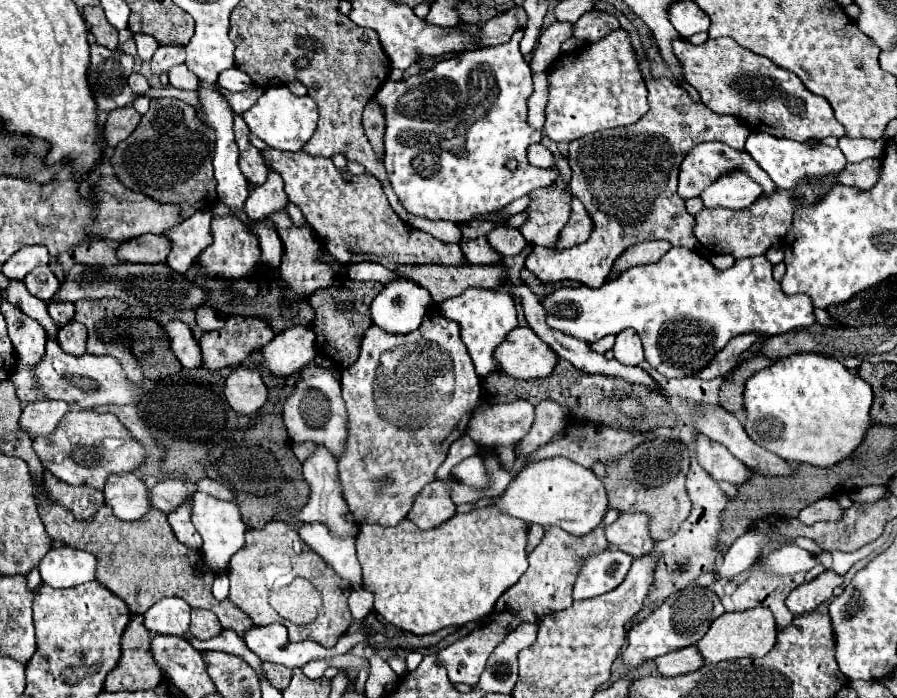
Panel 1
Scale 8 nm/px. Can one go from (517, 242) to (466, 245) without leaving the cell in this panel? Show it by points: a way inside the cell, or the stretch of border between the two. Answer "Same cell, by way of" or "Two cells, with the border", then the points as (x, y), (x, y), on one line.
Two cells, with the border (485, 237), (487, 239), (487, 242), (489, 243), (489, 246), (491, 246), (491, 248), (493, 248), (495, 252), (498, 252), (502, 256), (502, 259)

